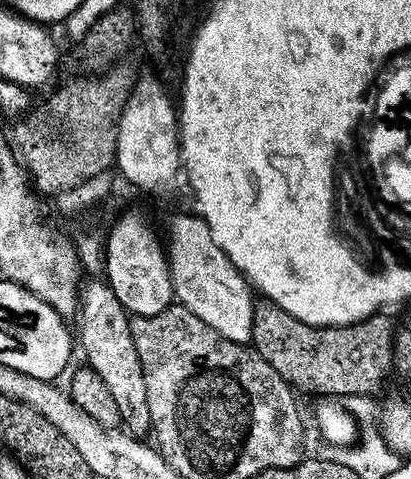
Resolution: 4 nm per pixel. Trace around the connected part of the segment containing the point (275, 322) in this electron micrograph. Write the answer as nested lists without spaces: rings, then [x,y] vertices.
[[[261,301],[254,306],[253,309],[253,337],[252,346],[267,361],[267,365],[271,365],[271,369],[275,369],[275,373],[279,373],[279,377],[283,377],[283,381],[287,381],[290,387],[301,391],[314,391],[317,397],[348,397],[348,396],[376,396],[376,391],[385,383],[385,378],[391,375],[393,368],[393,338],[395,323],[388,319],[388,314],[378,313],[372,315],[370,319],[364,319],[358,323],[352,323],[346,327],[312,327],[303,321],[299,321],[295,317],[291,317],[291,313],[287,313],[283,308],[276,307],[271,302]]]

